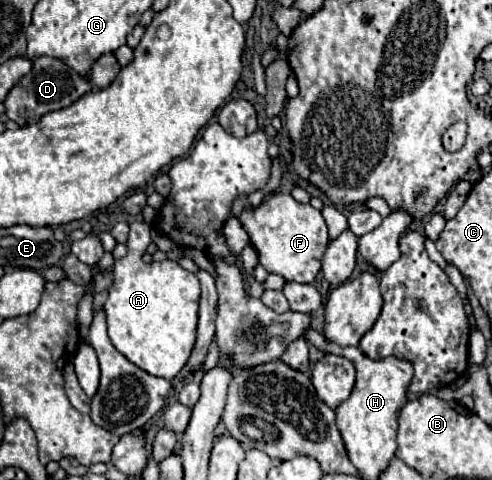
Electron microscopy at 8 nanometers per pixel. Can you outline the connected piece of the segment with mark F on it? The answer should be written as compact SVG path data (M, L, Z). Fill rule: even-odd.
M270 195L254 211L242 211L242 227L250 235L250 243L260 257L260 265L268 273L282 275L286 281L312 283L320 271L320 259L328 247L328 229L320 211L312 205L298 203L292 195Z

